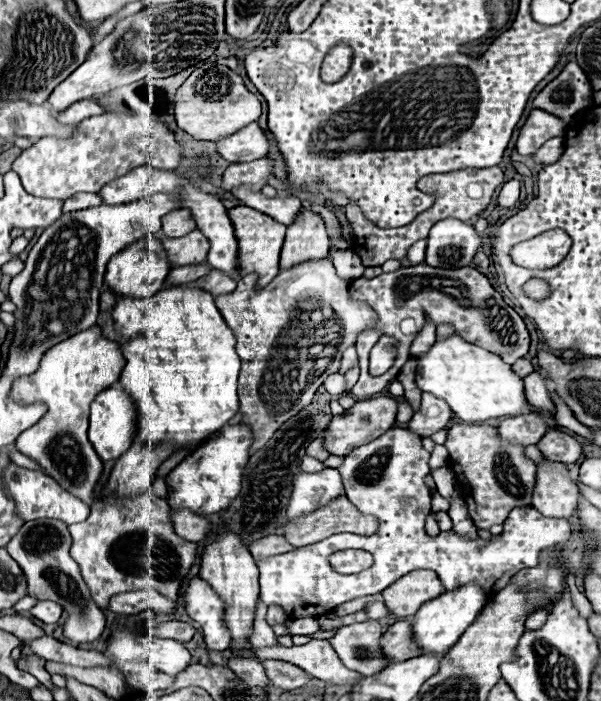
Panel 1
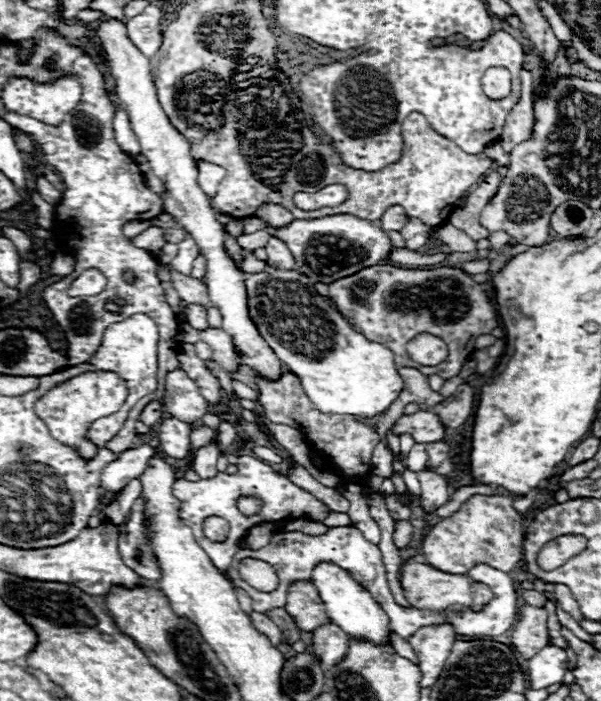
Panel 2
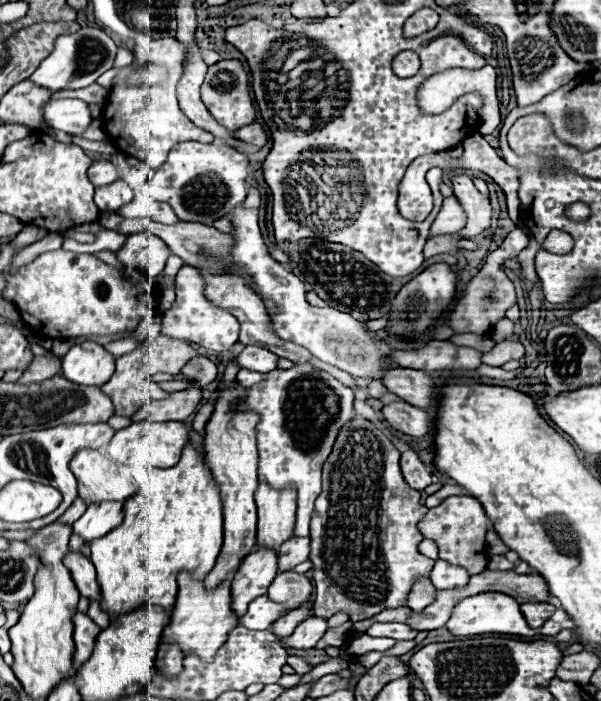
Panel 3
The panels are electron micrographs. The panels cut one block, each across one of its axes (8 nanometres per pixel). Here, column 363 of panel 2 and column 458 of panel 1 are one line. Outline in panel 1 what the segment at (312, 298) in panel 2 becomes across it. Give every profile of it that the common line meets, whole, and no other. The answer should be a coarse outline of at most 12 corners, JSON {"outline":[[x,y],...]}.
{"outline":[[458,334],[416,356],[462,422],[524,414],[522,378]]}

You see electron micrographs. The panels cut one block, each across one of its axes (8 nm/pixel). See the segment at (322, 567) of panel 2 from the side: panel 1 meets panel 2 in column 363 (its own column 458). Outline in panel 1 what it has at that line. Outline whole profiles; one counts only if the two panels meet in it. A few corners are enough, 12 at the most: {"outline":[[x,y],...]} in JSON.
{"outline":[[470,582],[424,602],[412,622],[424,652],[448,652],[488,596]]}

